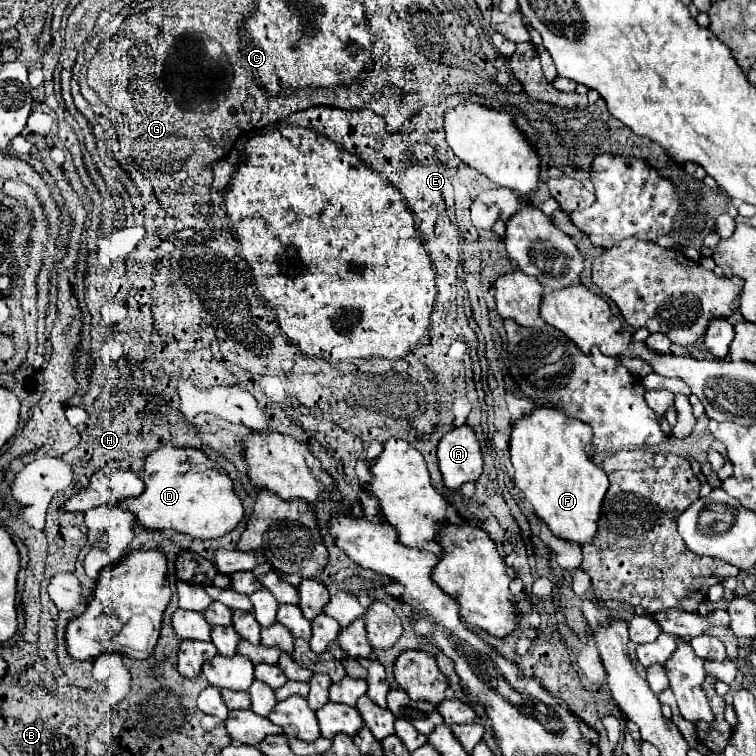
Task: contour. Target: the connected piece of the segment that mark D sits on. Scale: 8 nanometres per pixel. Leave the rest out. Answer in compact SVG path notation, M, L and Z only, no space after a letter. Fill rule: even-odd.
M166 444L146 458L142 480L146 490L136 498L122 500L120 508L132 512L148 530L174 528L192 538L210 540L232 532L244 518L244 506L234 492L232 478L202 450Z

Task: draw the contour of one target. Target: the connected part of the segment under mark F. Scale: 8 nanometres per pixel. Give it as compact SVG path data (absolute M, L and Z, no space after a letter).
M536 406L512 424L510 454L514 482L524 492L536 514L548 524L554 536L584 544L596 536L602 498L608 490L608 476L588 458L584 446L592 440L592 428L568 418L552 406Z

